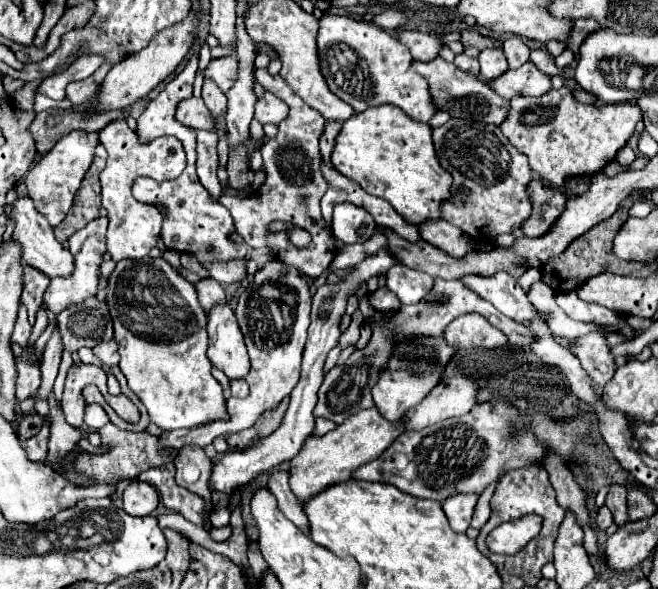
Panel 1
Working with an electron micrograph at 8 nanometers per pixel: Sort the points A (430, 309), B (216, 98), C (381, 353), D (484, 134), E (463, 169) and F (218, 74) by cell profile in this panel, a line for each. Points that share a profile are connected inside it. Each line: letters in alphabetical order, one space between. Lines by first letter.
A C
B
D E
F

